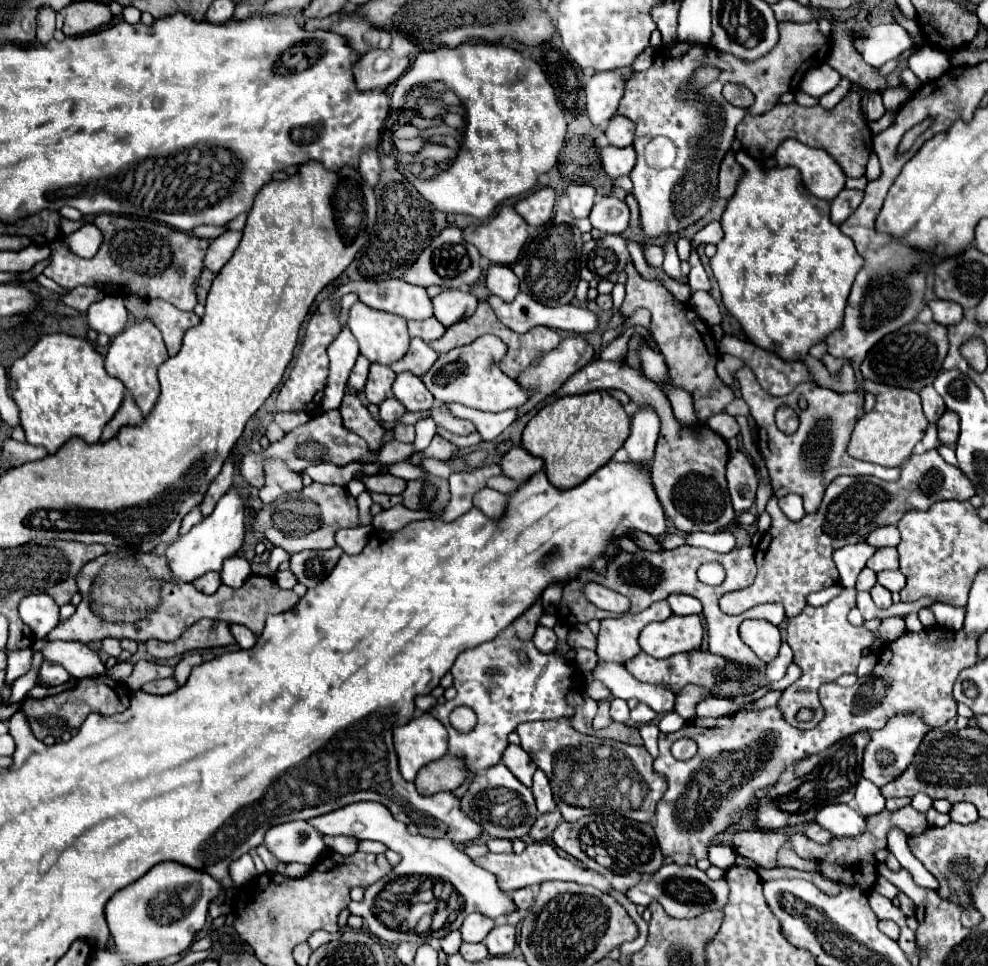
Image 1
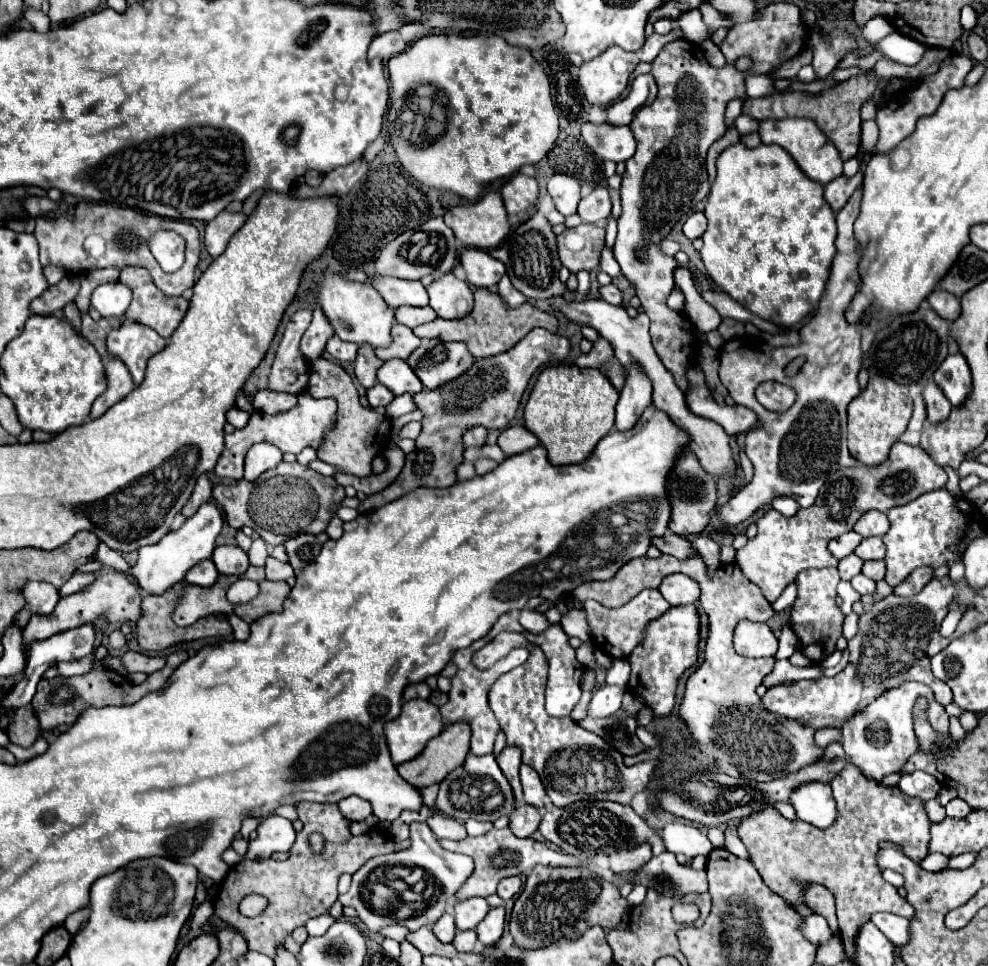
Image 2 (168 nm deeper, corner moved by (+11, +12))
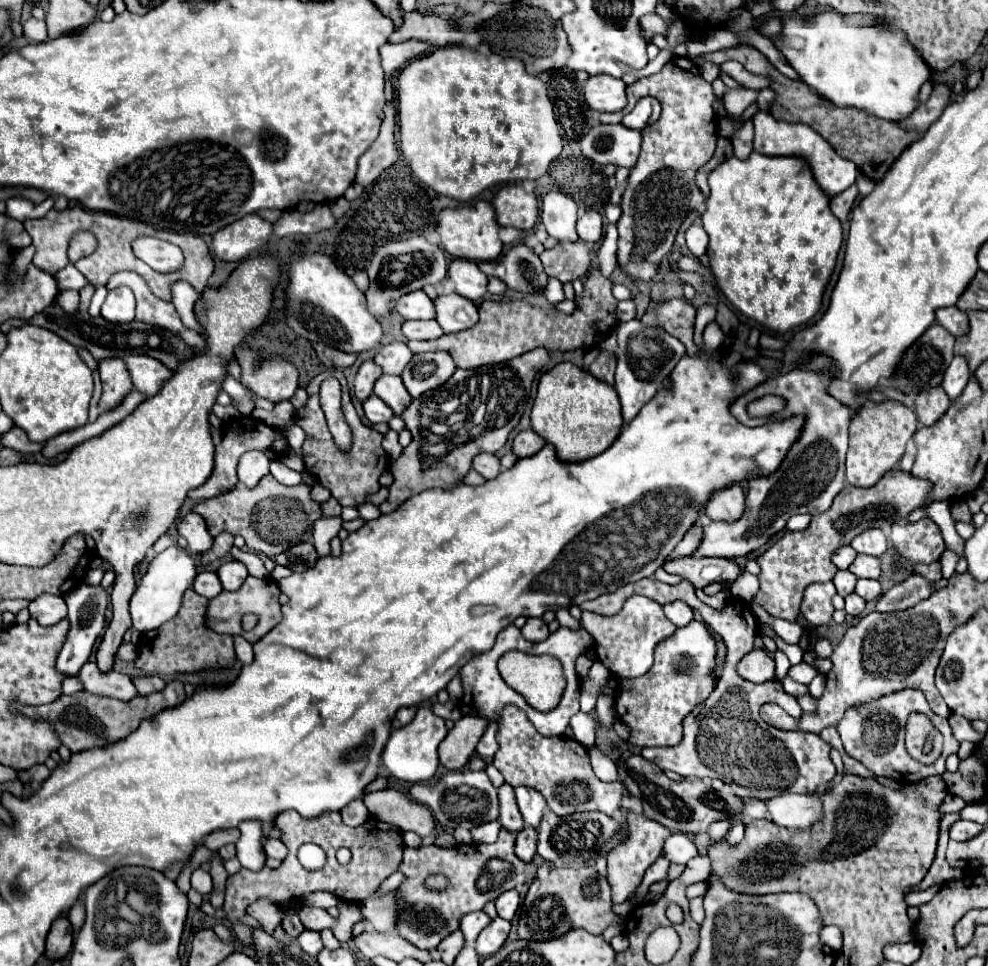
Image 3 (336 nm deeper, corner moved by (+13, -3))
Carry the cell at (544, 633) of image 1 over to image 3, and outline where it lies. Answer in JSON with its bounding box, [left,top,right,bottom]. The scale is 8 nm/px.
[521,617,549,643]

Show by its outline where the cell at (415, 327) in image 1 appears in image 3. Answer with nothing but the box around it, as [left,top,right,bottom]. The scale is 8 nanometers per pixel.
[403,321,443,339]

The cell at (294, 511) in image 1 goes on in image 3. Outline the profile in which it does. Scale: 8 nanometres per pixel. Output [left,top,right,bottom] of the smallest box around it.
[191,475,321,557]

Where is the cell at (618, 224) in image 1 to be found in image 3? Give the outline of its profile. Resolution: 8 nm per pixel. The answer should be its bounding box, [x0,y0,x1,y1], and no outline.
[577,211,603,243]

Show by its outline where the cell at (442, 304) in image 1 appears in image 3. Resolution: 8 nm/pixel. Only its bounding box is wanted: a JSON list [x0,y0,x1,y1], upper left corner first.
[435,293,479,333]

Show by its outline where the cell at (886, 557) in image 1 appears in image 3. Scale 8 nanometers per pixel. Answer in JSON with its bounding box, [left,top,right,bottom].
[849,555,879,579]

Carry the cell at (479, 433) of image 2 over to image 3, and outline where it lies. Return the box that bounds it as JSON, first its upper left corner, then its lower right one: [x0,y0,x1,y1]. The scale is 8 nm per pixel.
[473,453,501,479]

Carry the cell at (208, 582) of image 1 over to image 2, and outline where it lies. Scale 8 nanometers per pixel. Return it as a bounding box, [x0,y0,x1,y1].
[185,560,219,586]

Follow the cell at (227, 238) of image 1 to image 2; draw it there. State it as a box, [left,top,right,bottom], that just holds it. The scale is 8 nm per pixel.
[203,212,247,258]

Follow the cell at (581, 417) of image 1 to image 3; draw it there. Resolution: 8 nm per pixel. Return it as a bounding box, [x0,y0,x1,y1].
[513,363,623,461]

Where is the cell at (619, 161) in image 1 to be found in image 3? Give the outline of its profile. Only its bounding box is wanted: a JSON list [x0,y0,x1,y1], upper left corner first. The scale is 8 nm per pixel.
[583,125,641,167]

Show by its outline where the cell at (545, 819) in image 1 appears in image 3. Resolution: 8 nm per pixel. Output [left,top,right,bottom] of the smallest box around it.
[515,827,537,863]

